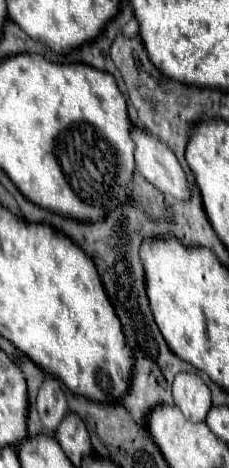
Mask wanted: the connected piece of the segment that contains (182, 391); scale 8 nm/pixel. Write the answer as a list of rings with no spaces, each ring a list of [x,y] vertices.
[[[181,372],[173,382],[173,402],[187,420],[203,422],[211,410],[211,390],[197,374]]]

